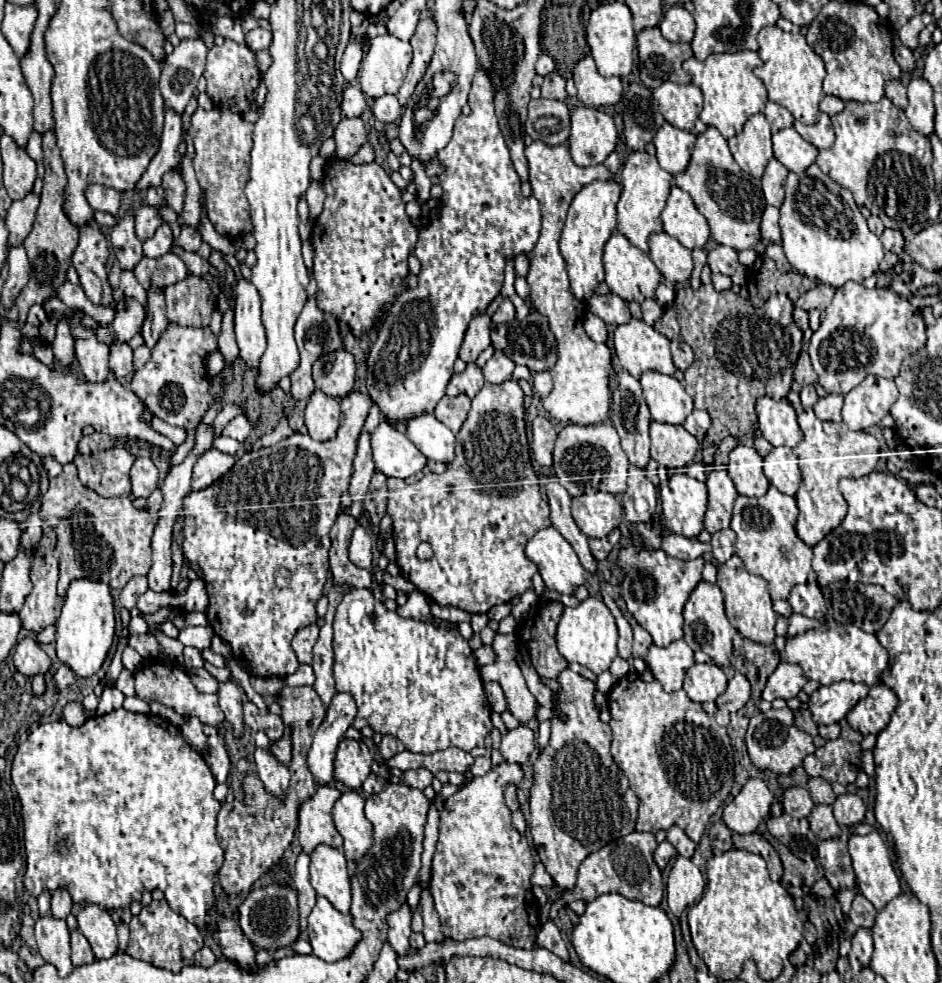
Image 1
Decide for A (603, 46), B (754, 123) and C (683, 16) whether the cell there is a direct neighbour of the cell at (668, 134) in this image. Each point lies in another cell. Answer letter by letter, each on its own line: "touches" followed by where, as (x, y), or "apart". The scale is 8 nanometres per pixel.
A: apart
B: apart
C: apart

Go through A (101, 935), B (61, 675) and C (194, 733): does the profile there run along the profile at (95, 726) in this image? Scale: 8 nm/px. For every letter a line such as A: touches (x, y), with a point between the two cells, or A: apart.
A: touches (97, 905)
B: apart
C: touches (188, 742)

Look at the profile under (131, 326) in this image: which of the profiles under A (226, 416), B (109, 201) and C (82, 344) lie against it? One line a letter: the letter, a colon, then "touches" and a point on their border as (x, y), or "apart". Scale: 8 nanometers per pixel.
A: apart
B: apart
C: touches (101, 340)

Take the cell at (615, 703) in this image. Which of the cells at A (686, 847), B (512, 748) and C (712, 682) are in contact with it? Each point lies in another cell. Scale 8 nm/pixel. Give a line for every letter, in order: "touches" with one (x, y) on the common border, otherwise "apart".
A: touches (684, 832)
B: apart
C: touches (686, 694)

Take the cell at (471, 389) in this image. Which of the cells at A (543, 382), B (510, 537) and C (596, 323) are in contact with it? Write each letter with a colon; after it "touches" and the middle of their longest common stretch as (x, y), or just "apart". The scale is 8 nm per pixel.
A: apart
B: touches (478, 390)
C: apart

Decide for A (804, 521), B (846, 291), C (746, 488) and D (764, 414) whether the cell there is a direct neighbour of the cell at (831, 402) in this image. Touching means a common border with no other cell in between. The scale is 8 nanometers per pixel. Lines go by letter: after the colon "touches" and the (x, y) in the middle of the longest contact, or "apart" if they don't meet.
A: touches (823, 419)
B: touches (837, 394)
C: apart
D: apart

